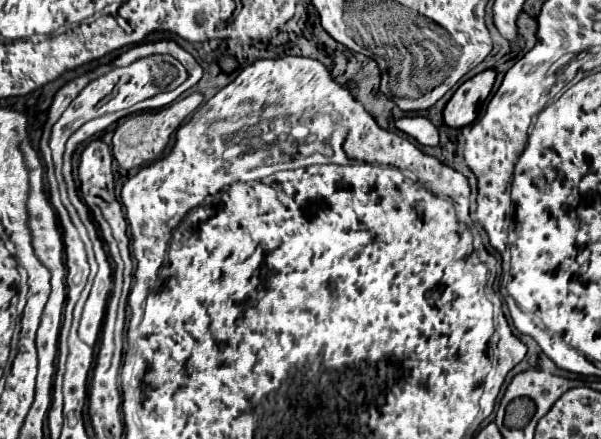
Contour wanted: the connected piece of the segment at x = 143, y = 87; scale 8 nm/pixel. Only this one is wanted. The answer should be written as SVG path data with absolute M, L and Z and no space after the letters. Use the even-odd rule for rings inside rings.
M149 55L149 57L143 57L127 67L119 67L119 69L113 69L111 73L107 75L101 75L99 79L93 79L73 101L71 105L63 111L63 115L57 119L57 123L53 125L51 129L51 139L49 139L49 147L53 151L53 163L55 163L55 175L57 175L57 181L59 181L59 189L61 189L61 201L63 205L67 207L69 215L71 215L71 221L73 225L77 227L79 235L81 235L81 241L85 243L85 249L87 249L87 257L89 257L89 265L91 265L91 275L89 275L89 283L93 281L95 273L97 273L97 263L95 263L95 255L93 255L93 247L91 247L91 241L87 237L87 231L75 211L75 207L71 205L71 201L67 199L67 191L65 191L65 183L63 183L63 177L61 177L61 157L63 157L63 149L65 149L65 141L69 139L69 135L75 131L75 127L83 125L83 121L89 121L89 119L95 119L95 117L101 117L101 115L107 115L107 113L113 113L113 111L119 111L119 109L125 109L125 107L131 107L143 99L149 99L157 93L163 93L163 91L171 91L175 87L179 87L183 81L187 79L187 69L173 57L173 55Z

